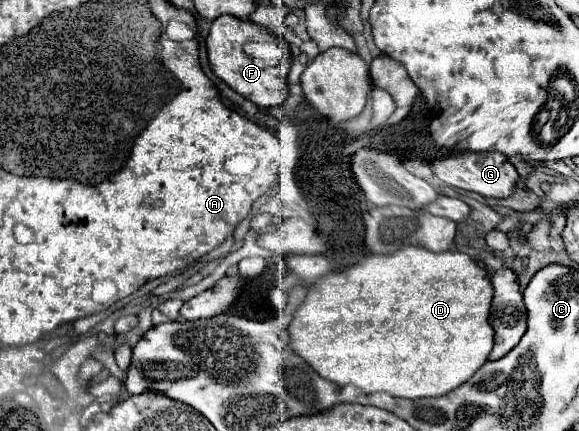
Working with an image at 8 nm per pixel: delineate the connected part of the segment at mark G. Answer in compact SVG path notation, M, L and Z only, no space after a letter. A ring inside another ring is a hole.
M452 152L450 156L434 160L430 164L430 168L444 184L476 192L484 198L508 198L516 186L516 180L518 180L516 168L508 162L508 158L504 154L498 154L498 152L480 152L480 154Z

